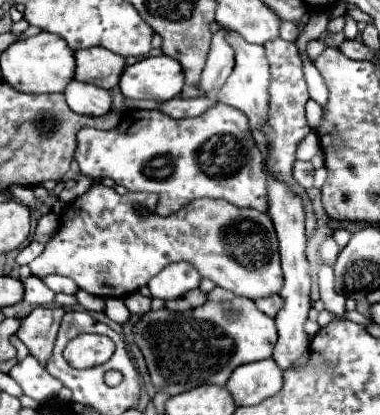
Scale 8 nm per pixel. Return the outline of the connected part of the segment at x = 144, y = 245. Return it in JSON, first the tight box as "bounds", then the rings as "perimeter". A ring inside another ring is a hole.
{"bounds":[29,186,283,300],"perimeter":[[[95,186],[83,196],[75,198],[67,210],[61,216],[61,226],[57,234],[49,240],[47,248],[41,256],[37,256],[29,268],[31,276],[43,280],[49,274],[59,274],[75,280],[75,284],[93,294],[93,296],[127,296],[141,286],[147,286],[147,282],[159,274],[167,264],[171,262],[187,262],[197,268],[197,272],[209,280],[213,280],[217,286],[231,290],[237,296],[245,296],[251,300],[265,298],[271,294],[279,294],[283,288],[283,272],[279,268],[279,248],[275,230],[271,226],[271,218],[267,218],[267,212],[251,210],[251,208],[235,208],[225,200],[207,200],[197,198],[195,202],[189,202],[183,210],[171,216],[159,216],[155,210],[155,196],[153,194],[125,194],[119,196],[113,188],[107,186]],[[135,204],[141,204],[147,208],[147,216],[137,214]]]}

